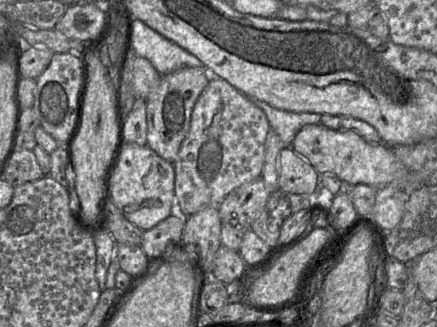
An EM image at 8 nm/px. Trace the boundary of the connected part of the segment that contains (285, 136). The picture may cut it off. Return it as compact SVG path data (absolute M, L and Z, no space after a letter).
M251 99L266 115L270 127L277 133L283 146L290 147L302 127L308 124L319 124L320 114L317 113L296 113L280 110L270 106L264 101Z

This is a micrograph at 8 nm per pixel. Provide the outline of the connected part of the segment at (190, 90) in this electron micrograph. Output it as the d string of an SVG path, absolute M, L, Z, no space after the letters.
M186 67L162 75L158 87L146 98L147 146L170 163L177 159L186 138L193 108L200 94L207 87L211 75L205 67Z

